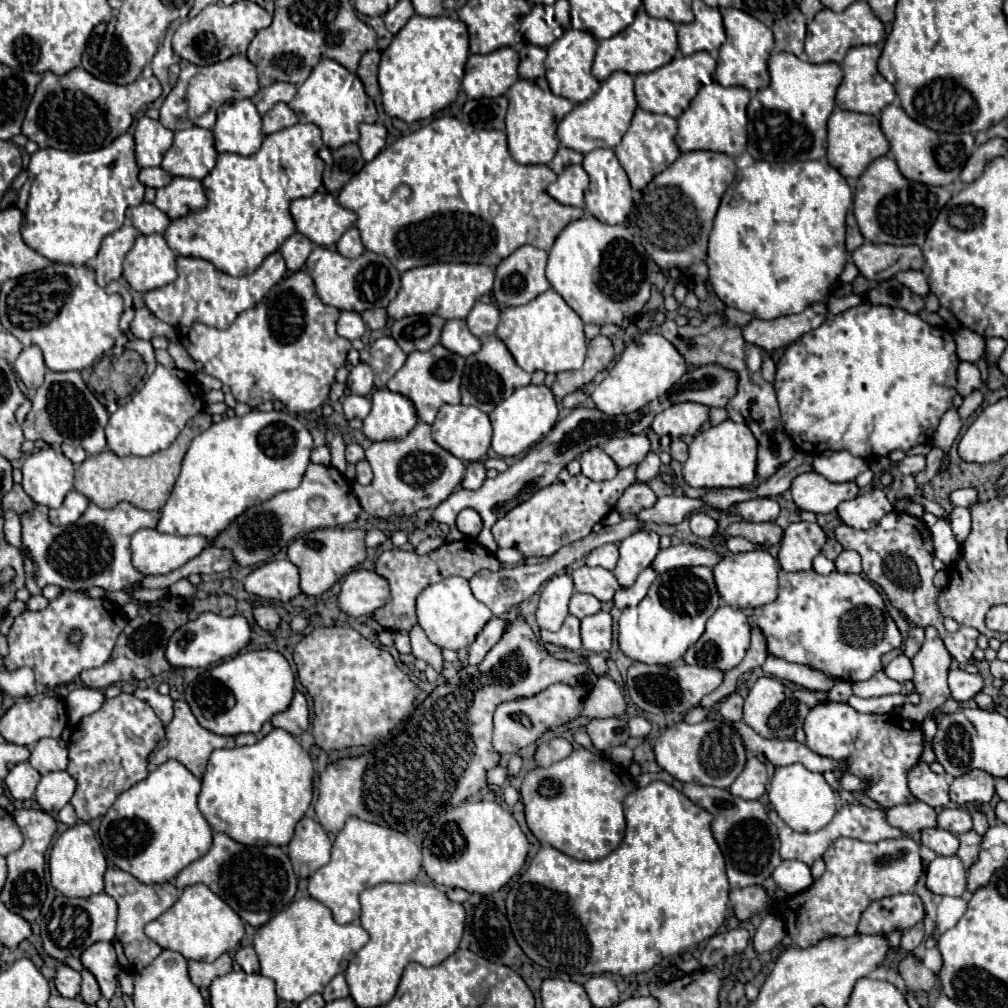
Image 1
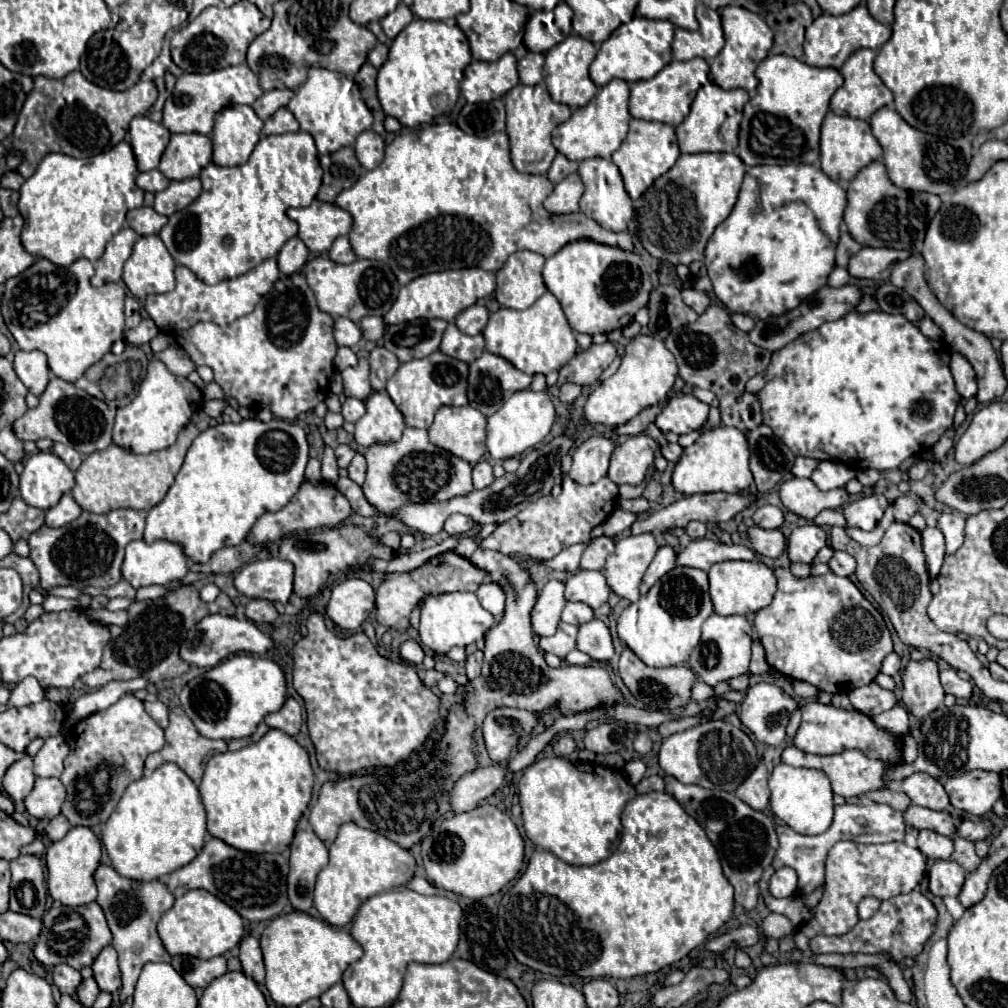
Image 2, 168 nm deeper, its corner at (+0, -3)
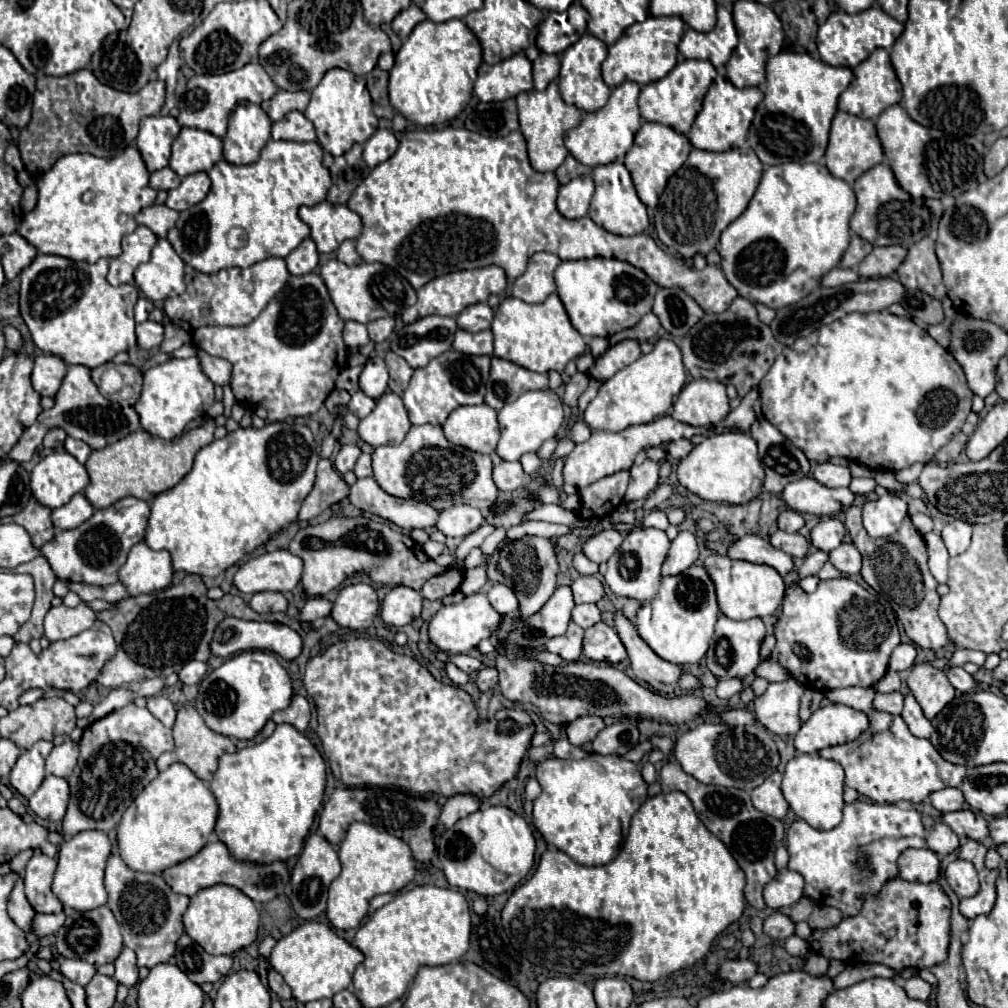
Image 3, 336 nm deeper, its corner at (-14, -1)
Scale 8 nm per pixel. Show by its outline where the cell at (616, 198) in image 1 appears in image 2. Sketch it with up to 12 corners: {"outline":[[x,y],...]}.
{"outline":[[588,158],[580,210],[612,232],[634,218],[620,170]]}

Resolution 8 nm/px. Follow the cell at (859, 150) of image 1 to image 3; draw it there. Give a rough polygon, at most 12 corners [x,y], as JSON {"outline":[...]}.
{"outline":[[836,112],[826,168],[852,184],[884,162],[874,122]]}

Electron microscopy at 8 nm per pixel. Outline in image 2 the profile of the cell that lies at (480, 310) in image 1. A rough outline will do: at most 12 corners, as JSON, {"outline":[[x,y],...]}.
{"outline":[[474,304],[454,320],[460,332],[482,334],[488,308]]}

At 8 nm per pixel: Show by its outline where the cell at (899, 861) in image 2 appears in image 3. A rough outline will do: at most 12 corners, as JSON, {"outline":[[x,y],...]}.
{"outline":[[926,848],[900,856],[900,878],[928,884],[938,880],[940,860]]}

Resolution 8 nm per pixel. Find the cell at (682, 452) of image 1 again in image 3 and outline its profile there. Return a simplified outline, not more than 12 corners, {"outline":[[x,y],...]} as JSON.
{"outline":[[684,438],[668,444],[668,454],[676,460],[688,456],[690,440]]}

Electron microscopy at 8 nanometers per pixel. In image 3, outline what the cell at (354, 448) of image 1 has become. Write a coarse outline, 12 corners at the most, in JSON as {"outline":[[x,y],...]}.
{"outline":[[342,446],[334,468],[340,474],[354,470],[360,452],[358,446]]}

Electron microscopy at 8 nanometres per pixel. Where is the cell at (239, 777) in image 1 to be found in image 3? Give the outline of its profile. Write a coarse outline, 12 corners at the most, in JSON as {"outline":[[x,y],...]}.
{"outline":[[292,724],[220,756],[214,832],[240,862],[300,854],[326,764]]}

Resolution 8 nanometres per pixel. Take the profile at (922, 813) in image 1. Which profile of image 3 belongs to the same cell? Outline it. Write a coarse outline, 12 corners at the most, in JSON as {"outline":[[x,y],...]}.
{"outline":[[972,810],[944,814],[942,820],[958,834],[984,842],[988,820]]}

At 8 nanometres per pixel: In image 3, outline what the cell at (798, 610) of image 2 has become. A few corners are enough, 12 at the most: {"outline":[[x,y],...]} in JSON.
{"outline":[[850,578],[788,588],[772,658],[812,690],[874,686],[896,616]]}

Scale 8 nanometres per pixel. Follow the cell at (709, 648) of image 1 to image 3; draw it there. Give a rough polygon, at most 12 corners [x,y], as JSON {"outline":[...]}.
{"outline":[[760,618],[716,622],[706,664],[716,678],[746,678],[760,662]]}

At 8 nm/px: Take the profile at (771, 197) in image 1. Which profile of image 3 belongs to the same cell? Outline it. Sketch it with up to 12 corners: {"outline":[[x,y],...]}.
{"outline":[[824,164],[768,166],[720,236],[742,298],[802,300],[856,200]]}

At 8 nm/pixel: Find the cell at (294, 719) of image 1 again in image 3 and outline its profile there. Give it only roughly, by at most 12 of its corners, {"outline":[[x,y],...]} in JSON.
{"outline":[[294,696],[286,710],[274,712],[272,720],[292,724],[300,732],[308,728],[310,704]]}

